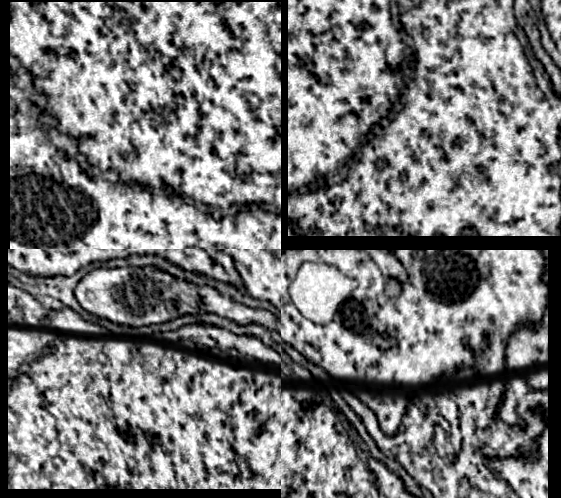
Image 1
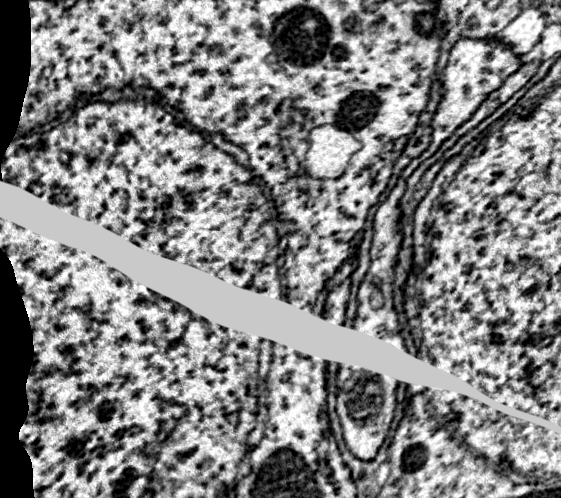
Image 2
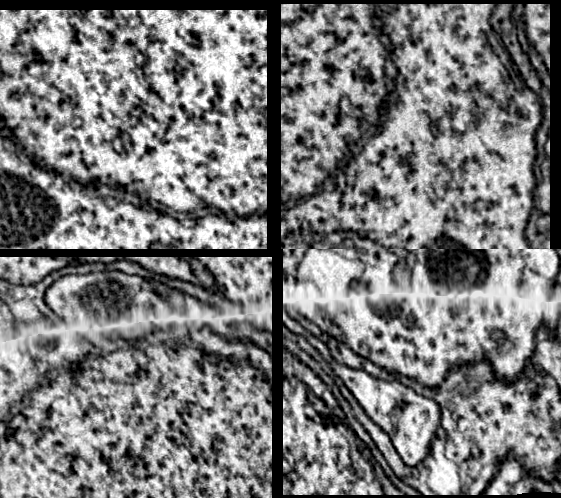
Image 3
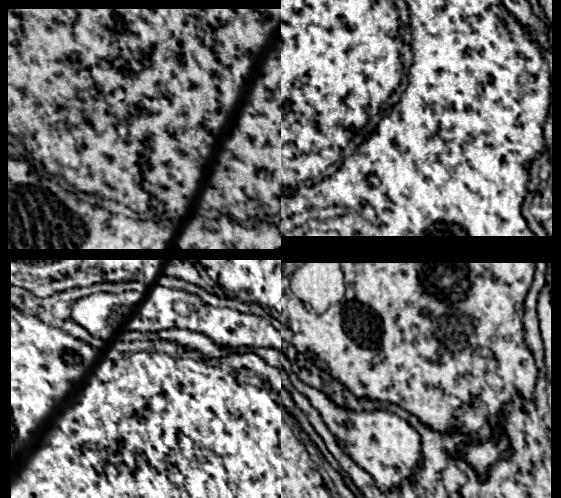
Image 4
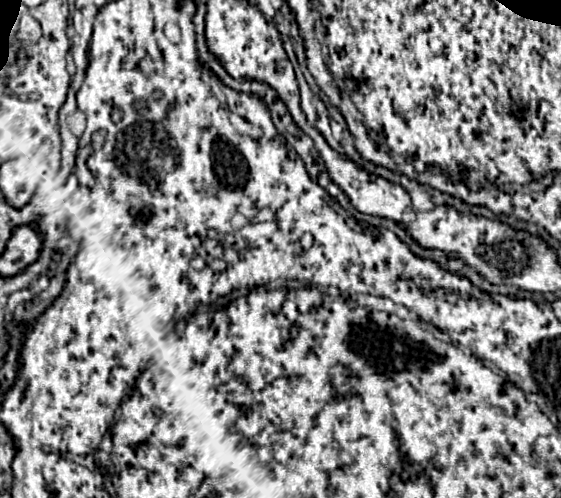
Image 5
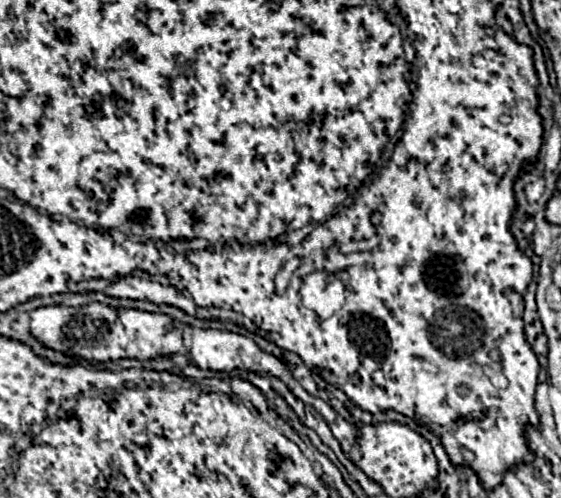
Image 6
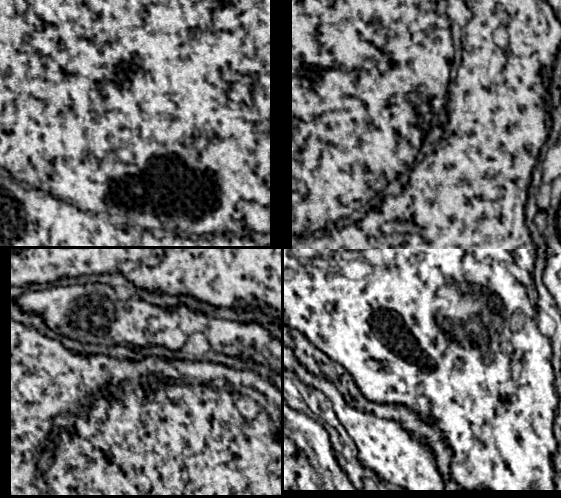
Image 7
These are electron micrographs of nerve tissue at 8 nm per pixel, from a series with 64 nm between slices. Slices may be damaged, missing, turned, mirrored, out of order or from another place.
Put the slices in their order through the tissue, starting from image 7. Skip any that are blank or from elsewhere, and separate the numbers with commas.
7, 5, 6, 4, 2, 3, 1

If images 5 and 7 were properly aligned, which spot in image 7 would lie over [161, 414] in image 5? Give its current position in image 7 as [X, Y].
[409, 76]

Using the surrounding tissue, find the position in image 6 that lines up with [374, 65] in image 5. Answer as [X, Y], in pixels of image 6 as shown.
[263, 482]

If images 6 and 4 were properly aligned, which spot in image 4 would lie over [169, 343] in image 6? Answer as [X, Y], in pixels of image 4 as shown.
[181, 324]

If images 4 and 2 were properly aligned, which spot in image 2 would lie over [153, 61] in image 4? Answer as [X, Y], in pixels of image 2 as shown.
[112, 410]

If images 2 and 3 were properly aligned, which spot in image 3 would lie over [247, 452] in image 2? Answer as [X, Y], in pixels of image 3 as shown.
[45, 177]

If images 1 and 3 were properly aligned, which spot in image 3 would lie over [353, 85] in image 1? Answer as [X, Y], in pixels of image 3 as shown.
[327, 96]

